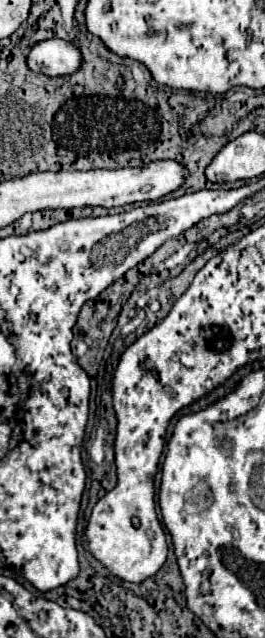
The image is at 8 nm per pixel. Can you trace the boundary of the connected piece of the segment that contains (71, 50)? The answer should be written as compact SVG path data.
M43 39L27 53L27 67L43 75L69 75L81 65L81 53L67 41Z

